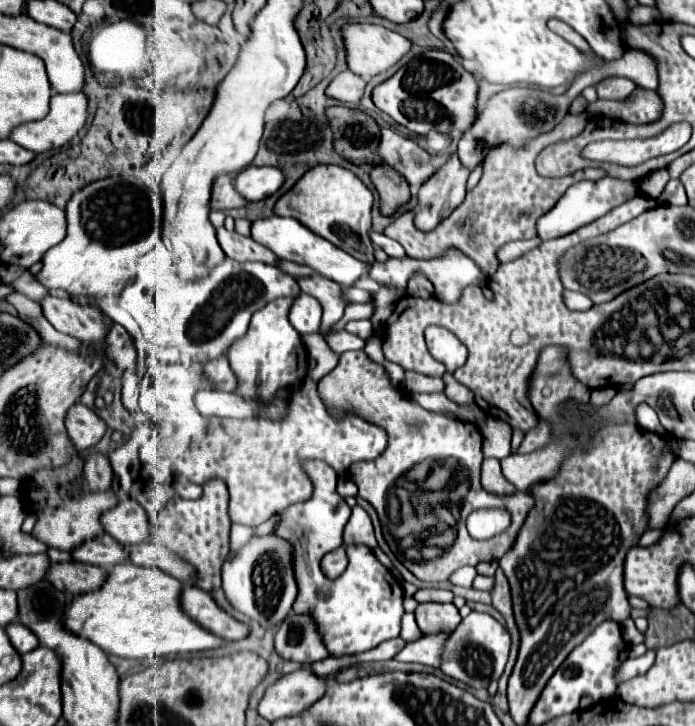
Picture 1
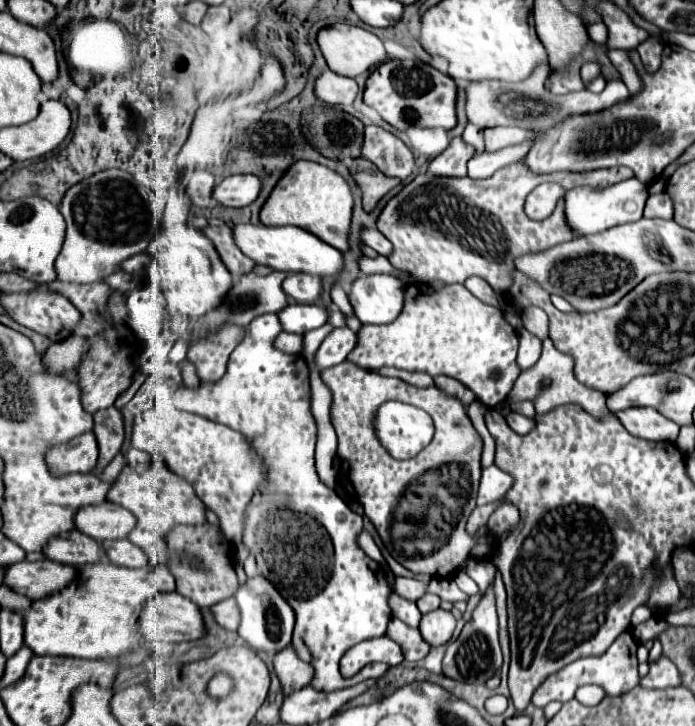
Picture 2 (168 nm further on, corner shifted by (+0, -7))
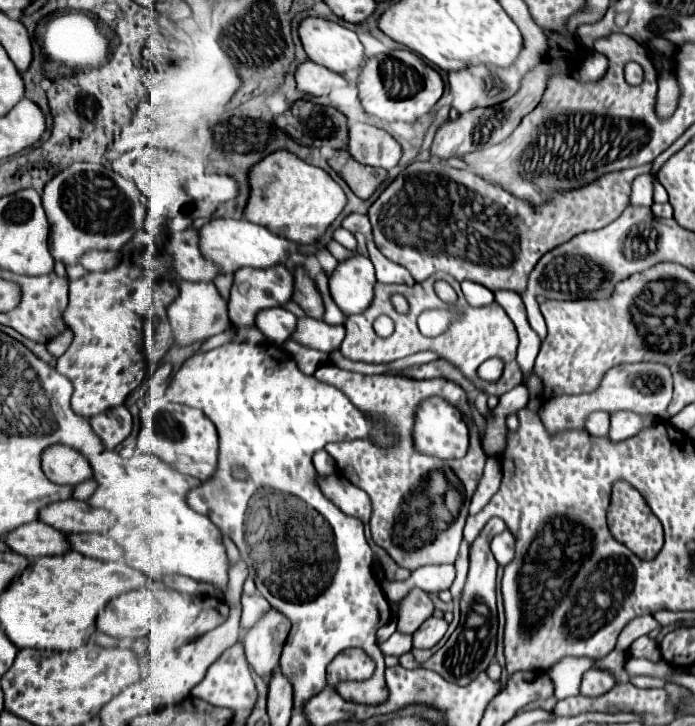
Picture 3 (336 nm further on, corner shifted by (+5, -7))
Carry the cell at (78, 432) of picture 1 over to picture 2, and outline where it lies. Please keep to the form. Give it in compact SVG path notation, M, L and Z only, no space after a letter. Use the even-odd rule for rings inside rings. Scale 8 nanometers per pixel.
M85 432L67 444L55 446L47 452L47 464L53 474L91 472L97 464L97 440L93 432Z

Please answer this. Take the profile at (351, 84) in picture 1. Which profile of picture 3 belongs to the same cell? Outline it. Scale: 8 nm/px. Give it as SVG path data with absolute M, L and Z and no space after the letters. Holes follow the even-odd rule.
M310 60L302 62L296 68L294 78L296 78L296 88L310 96L328 96L334 88L346 86L346 80L340 74L320 64L312 64Z

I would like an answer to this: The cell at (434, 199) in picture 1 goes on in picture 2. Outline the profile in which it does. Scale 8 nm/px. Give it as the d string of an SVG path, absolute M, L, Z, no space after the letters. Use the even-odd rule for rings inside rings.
M453 138L451 146L429 162L429 172L433 176L465 178L467 176L467 162L473 154L475 154L475 150L469 144L465 144L461 138Z

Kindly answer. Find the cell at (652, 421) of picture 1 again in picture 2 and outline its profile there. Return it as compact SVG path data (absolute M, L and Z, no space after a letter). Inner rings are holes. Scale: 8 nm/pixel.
M629 408L617 412L621 424L635 436L645 440L667 440L675 442L679 426L653 408Z

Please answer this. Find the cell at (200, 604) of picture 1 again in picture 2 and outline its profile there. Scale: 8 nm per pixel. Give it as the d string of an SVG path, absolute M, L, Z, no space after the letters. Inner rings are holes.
M177 592L159 594L145 604L139 616L139 630L147 640L167 642L199 640L207 634L199 606Z

